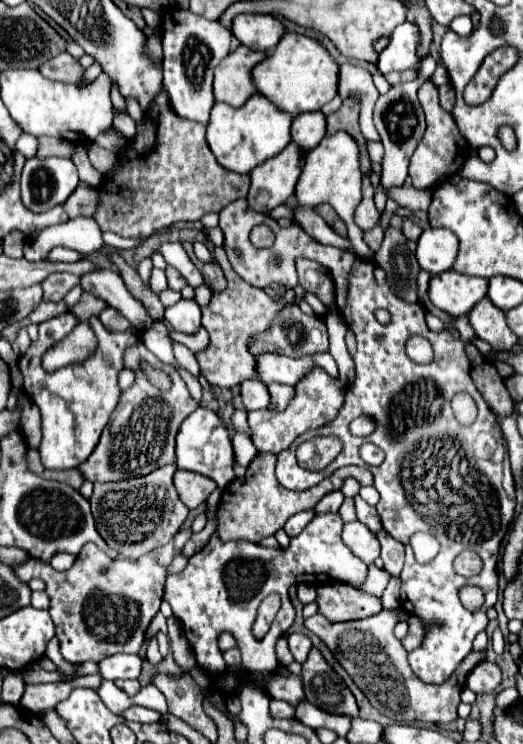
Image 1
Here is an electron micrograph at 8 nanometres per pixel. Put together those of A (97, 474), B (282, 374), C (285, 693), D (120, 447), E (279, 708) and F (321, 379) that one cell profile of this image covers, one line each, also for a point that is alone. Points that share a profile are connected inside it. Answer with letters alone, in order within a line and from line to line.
A D
B
C
E
F

